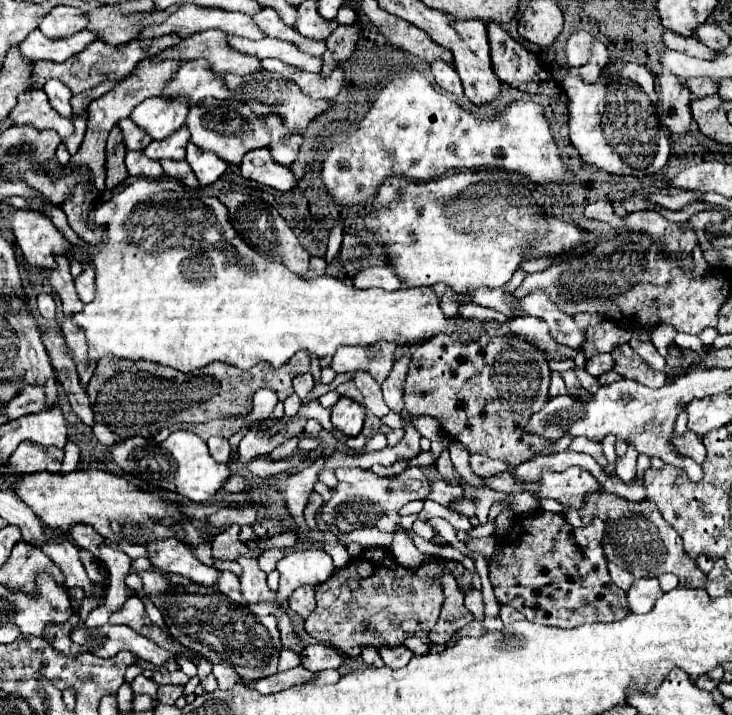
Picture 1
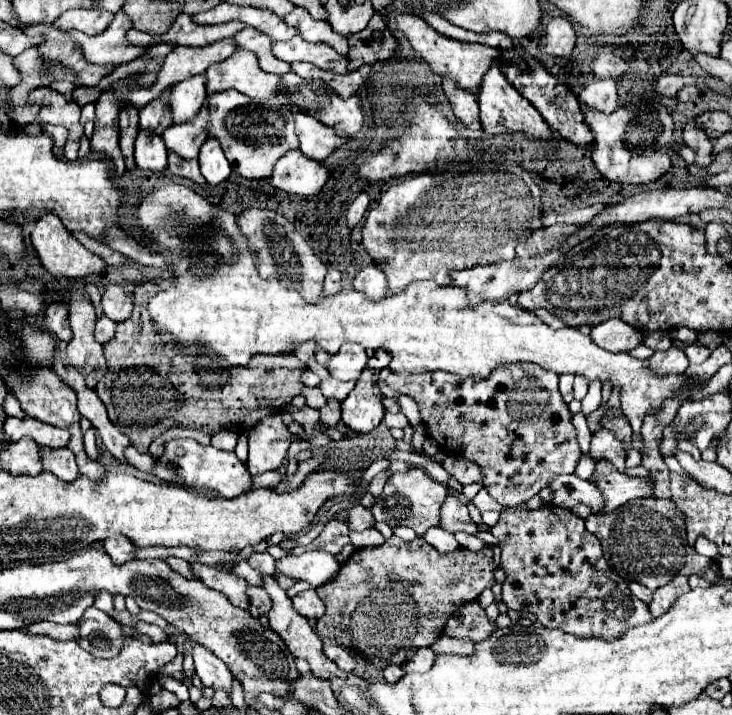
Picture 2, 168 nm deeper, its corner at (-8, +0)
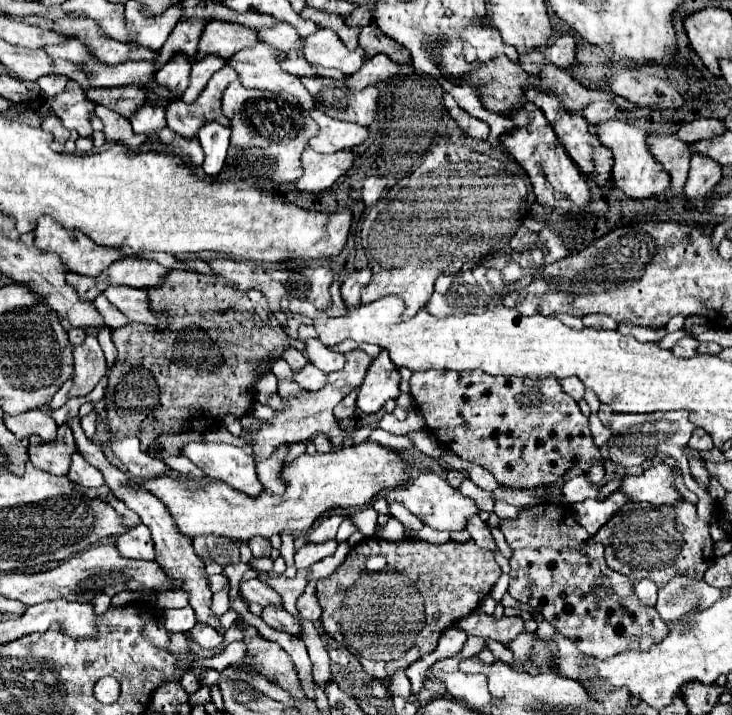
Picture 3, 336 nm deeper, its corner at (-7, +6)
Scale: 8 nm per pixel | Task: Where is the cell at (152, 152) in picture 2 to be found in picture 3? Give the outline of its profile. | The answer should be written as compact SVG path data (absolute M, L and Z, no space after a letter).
M144 103L144 107L130 117L134 133L142 133L148 137L150 143L158 141L158 131L166 127L164 121L164 107L152 107Z

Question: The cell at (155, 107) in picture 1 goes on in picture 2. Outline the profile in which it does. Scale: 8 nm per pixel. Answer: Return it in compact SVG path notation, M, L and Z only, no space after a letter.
M195 75L177 83L173 91L169 93L173 123L183 123L183 121L193 119L197 111L201 109L205 97L207 97L205 75Z

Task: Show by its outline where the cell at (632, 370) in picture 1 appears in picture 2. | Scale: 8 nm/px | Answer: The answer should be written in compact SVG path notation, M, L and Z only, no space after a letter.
M669 347L667 351L657 351L651 359L647 359L651 369L657 371L659 375L669 375L669 373L685 373L689 367L689 359L683 353L681 347Z

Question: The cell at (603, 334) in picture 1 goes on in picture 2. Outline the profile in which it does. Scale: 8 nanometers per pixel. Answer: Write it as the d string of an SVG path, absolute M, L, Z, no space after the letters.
M609 319L609 321L593 327L591 339L599 347L603 347L603 349L607 349L611 353L621 353L621 351L631 351L637 345L641 345L645 337L643 337L641 331L627 325L625 321Z

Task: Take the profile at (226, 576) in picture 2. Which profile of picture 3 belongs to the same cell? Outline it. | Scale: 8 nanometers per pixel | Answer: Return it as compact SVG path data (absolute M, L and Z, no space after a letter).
M244 579L238 585L240 597L246 603L258 603L258 605L276 605L280 603L280 595L276 591L272 591L268 585L264 585L260 579Z

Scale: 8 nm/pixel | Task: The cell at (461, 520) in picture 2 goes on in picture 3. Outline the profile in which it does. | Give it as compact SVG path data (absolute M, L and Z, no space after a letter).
M472 515L466 523L466 529L470 533L470 537L484 549L496 549L496 543L492 539L492 533L488 529L488 525L478 517L478 515Z

